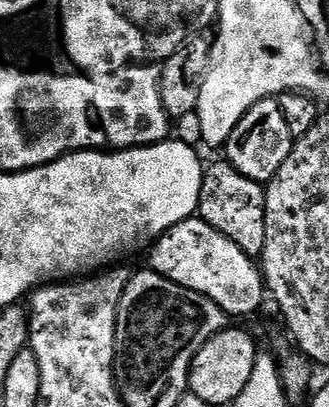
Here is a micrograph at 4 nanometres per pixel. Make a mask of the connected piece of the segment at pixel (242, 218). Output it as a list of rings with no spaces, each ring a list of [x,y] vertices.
[[[229,162],[214,164],[205,169],[200,186],[197,215],[224,238],[236,242],[244,254],[261,257],[266,233],[266,189],[252,178],[244,178]]]

